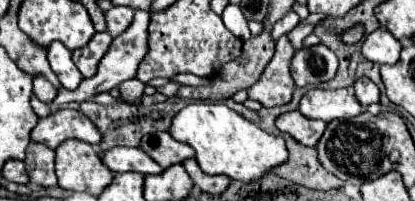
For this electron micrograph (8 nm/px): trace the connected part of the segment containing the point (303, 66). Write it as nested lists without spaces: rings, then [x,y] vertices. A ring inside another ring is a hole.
[[[322,43],[298,49],[296,55],[292,57],[292,67],[290,67],[292,79],[298,87],[330,81],[336,69],[338,69],[338,57]]]

